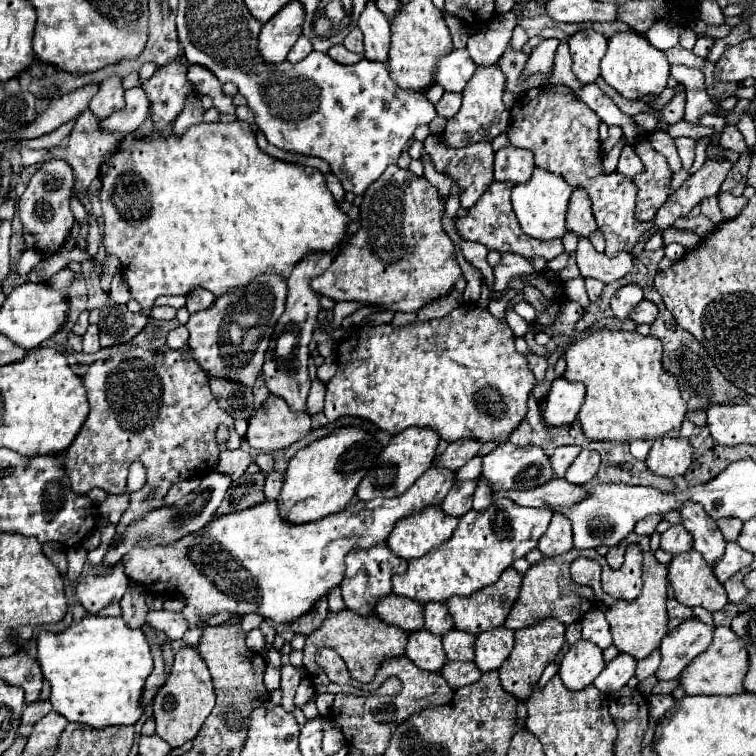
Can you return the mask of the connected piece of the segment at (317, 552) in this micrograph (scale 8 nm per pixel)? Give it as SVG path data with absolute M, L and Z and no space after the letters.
M431 467L425 471L417 483L413 483L403 495L393 499L371 499L371 501L357 501L355 505L349 505L347 509L305 525L289 525L285 521L279 521L277 503L265 501L255 507L235 511L231 515L223 515L207 523L207 527L199 529L195 535L187 535L179 539L173 547L149 547L129 551L123 555L123 567L125 575L133 579L135 583L143 585L145 589L153 593L171 593L177 591L185 597L187 607L183 613L187 615L187 621L191 627L199 627L205 623L205 619L217 611L233 611L237 615L245 613L257 613L265 619L273 619L275 623L291 623L313 609L313 605L327 597L331 589L339 587L345 579L345 555L349 551L357 549L369 549L379 543L385 543L389 533L393 531L395 523L419 513L425 507L441 505L447 491L455 483L455 473L451 471L439 471L439 467Z

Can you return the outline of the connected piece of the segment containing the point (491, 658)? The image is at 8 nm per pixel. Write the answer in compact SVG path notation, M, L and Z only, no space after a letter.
M495 627L495 631L485 631L477 635L475 643L475 665L487 673L497 671L503 661L511 655L515 645L515 633L507 627Z

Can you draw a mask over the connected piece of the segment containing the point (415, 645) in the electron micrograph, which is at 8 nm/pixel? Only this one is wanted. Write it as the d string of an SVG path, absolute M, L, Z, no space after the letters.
M415 631L409 633L409 643L407 643L407 651L405 655L423 671L441 671L441 667L445 665L447 657L441 645L441 637L431 633L431 631Z

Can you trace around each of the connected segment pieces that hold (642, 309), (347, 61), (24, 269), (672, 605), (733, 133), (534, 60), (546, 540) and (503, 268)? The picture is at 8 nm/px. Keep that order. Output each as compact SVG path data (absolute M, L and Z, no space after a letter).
M643 299L631 313L629 313L629 317L635 321L635 323L653 323L655 321L655 317L657 317L657 305L655 303L651 303L651 301L647 301L647 299Z
M333 45L327 55L331 59L335 59L337 63L343 63L343 65L353 65L353 63L357 63L357 61L363 59L363 53L351 53L343 45Z
M27 249L27 251L21 255L19 263L17 263L17 275L21 275L21 277L29 275L29 273L31 273L31 269L41 261L41 257L43 257L43 255L41 255L39 251Z
M677 599L667 601L667 611L669 611L669 631L679 627L683 619L693 619L693 611L683 603L679 603Z
M725 127L719 145L721 145L723 149L731 149L731 151L735 151L735 153L739 153L739 155L749 153L749 147L747 147L747 143L745 143L745 139L743 139L743 135L739 133L737 127Z
M545 39L539 47L535 47L531 51L527 71L529 73L545 73L549 69L549 65L551 65L551 59L553 59L553 53L555 53L557 45L559 45L557 39Z
M553 513L551 525L543 539L539 541L539 551L545 557L563 555L573 549L573 535L571 535L571 521L559 513Z
M503 253L501 261L493 271L495 271L495 291L503 291L513 277L519 277L525 281L525 275L535 273L533 265L517 253Z

